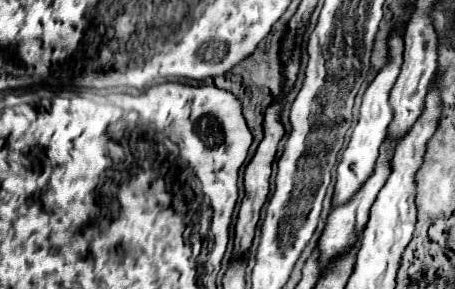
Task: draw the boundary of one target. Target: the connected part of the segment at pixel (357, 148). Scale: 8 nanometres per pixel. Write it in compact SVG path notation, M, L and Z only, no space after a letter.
M393 32L391 40L389 40L389 64L375 76L375 80L369 84L369 88L363 94L363 104L359 108L359 120L357 126L353 128L351 140L347 144L347 148L341 154L341 162L337 166L337 182L335 182L335 192L331 198L333 208L347 204L361 188L363 182L367 182L367 178L371 178L371 172L375 170L375 162L379 158L379 148L385 140L385 132L387 126L391 122L391 106L387 106L387 98L389 98L389 90L399 74L399 66L403 60L403 38L399 32Z

